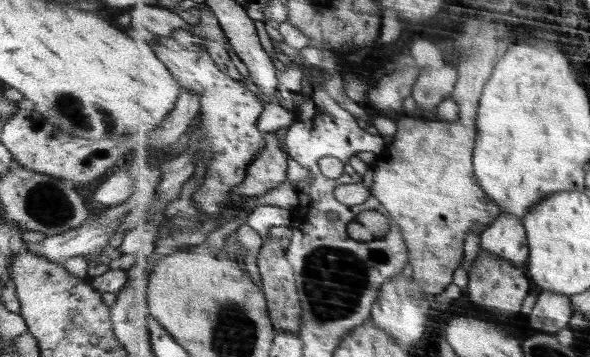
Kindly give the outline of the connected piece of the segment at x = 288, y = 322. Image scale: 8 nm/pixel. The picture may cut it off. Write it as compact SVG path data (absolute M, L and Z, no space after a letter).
M273 234L265 237L265 241L258 259L258 266L262 275L264 291L268 295L273 322L276 323L276 328L282 333L300 335L304 325L304 308L298 291L296 270L288 257L288 248L283 248L281 239Z

